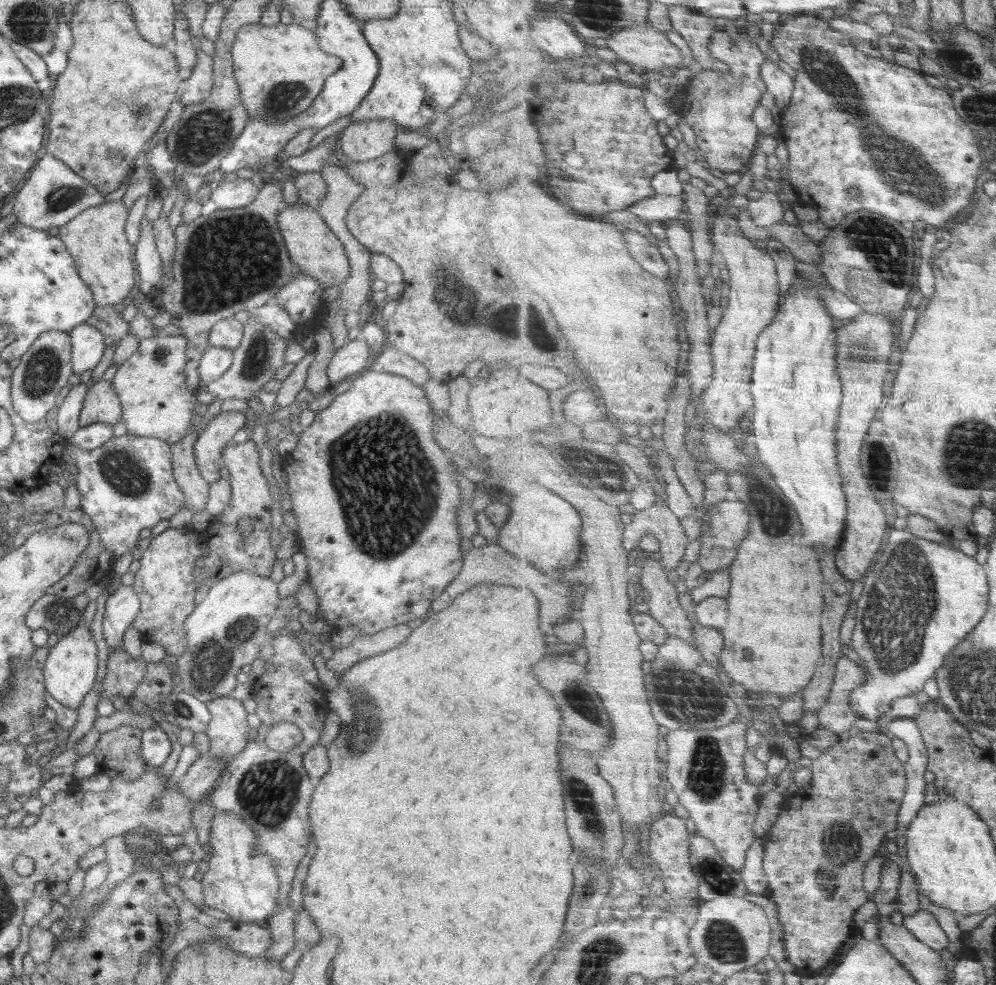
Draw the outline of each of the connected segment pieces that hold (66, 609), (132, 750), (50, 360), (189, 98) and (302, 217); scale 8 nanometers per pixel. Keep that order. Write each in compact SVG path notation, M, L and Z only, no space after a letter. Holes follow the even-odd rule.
M51 592L41 596L26 613L25 623L33 631L44 628L56 636L64 636L83 623L82 612L70 604L72 599L63 599Z
M128 725L101 733L95 749L91 753L96 758L99 773L111 780L124 778L133 783L144 776L145 761L141 754L143 730ZM116 732L116 738L114 738Z
M42 332L32 347L20 357L20 363L12 370L11 393L15 414L26 422L38 422L54 408L58 394L72 376L72 342L68 333Z
M198 48L197 59L198 64L193 67L192 75L184 81L180 91L182 104L198 104L210 96L214 73L213 57Z
M301 200L291 206L283 204L275 220L296 269L312 276L322 286L322 290L335 285L341 286L346 281L350 276L351 267L343 244L316 209Z

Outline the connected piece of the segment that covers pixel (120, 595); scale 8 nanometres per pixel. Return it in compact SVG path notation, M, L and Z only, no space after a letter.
M120 584L108 597L103 615L102 630L110 653L123 649L124 632L140 612L139 596L131 586Z

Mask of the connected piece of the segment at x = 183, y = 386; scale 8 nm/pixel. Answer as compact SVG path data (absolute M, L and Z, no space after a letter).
M169 334L166 337L140 339L137 349L117 368L110 383L120 400L123 411L121 420L129 435L154 437L171 445L196 430L194 424L200 420L196 406L204 397L200 392L188 388L185 375L187 346L186 337L181 335Z

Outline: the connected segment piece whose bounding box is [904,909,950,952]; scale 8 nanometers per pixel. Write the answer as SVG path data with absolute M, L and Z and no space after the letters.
M922 909L912 916L905 917L904 924L922 942L929 944L938 952L944 950L950 944L950 938L946 934L946 930L940 926L938 918L928 910Z

